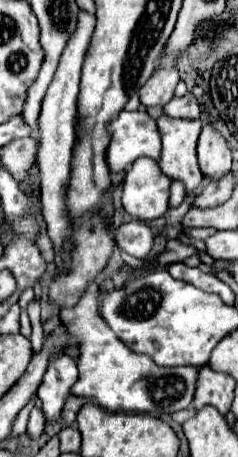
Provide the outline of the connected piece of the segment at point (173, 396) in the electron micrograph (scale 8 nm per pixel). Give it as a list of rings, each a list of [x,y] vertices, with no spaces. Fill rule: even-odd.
[[[97,285],[85,293],[81,305],[75,305],[73,309],[63,309],[61,319],[77,337],[81,343],[81,357],[77,363],[79,379],[71,389],[71,395],[85,397],[89,401],[95,401],[107,411],[119,413],[119,411],[133,411],[133,413],[175,413],[181,409],[187,409],[193,401],[197,379],[201,367],[161,367],[155,365],[153,359],[135,353],[129,345],[119,341],[119,337],[107,327],[105,321],[97,315]]]

